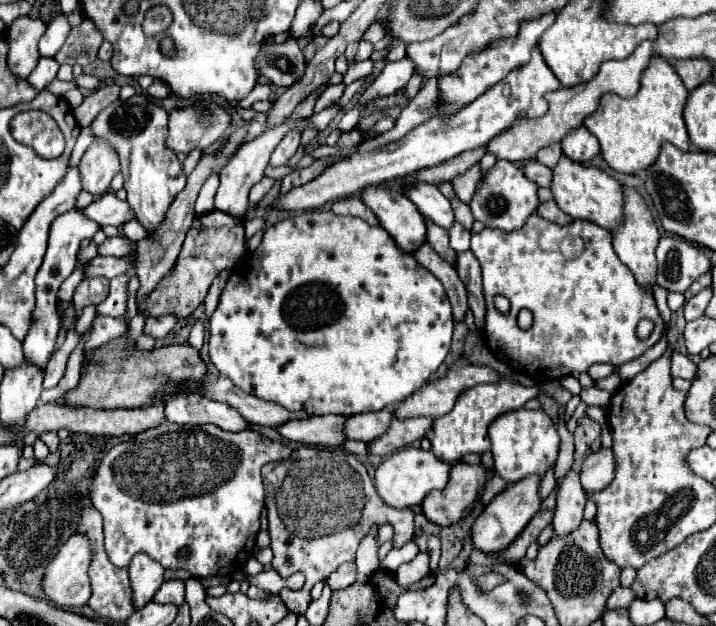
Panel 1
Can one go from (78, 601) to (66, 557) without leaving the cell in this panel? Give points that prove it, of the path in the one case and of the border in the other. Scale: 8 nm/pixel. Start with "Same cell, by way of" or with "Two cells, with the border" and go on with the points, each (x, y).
Same cell, by way of (66, 597)

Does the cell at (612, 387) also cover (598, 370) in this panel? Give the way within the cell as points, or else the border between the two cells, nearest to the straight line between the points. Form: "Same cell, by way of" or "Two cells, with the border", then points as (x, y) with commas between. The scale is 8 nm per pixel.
Two cells, with the border (595, 381), (605, 379), (609, 377), (613, 372), (617, 371)

